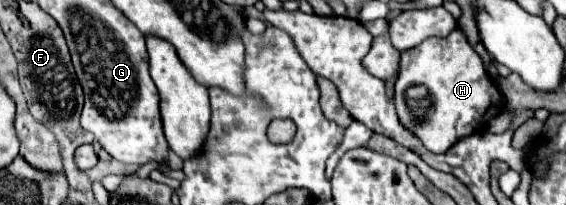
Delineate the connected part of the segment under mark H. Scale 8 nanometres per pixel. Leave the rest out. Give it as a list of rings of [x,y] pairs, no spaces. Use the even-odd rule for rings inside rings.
[[[457,26],[446,39],[430,37],[402,53],[394,105],[400,123],[410,133],[416,133],[428,151],[446,153],[456,141],[480,131],[492,117],[500,115],[504,99],[496,83],[488,77],[480,55],[470,47],[466,33]],[[414,85],[424,85],[428,95],[420,99],[418,107],[408,107],[406,89]]]

